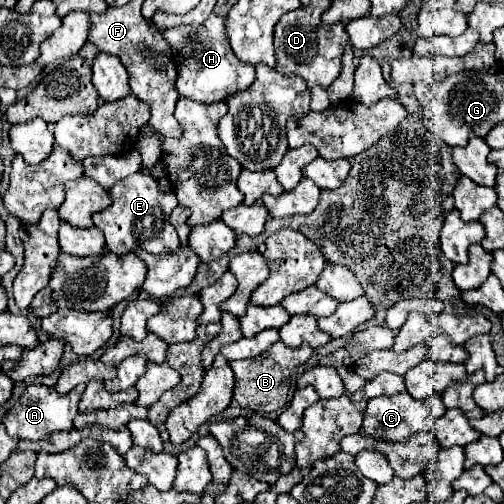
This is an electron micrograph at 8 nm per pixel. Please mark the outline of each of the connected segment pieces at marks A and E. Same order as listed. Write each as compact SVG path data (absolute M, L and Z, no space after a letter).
M32 384L22 392L22 398L14 404L10 414L4 416L4 426L12 438L20 440L42 440L48 434L62 432L62 430L72 430L74 428L74 418L78 414L78 402L84 392L84 384L76 386L72 392L60 396L56 394L54 388Z
M136 172L132 176L122 178L110 188L112 204L106 210L100 210L92 216L94 226L100 228L106 236L106 250L122 256L136 248L142 248L150 254L172 254L180 248L180 240L176 230L172 228L168 216L176 208L176 196L164 194L158 190L156 180L150 174Z

